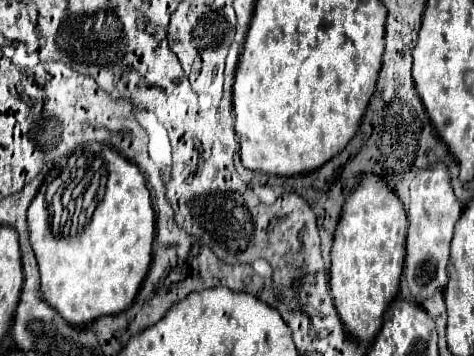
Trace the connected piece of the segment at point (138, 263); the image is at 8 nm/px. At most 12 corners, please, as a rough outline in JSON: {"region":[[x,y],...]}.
{"region":[[99,142],[27,222],[69,324],[125,312],[151,264],[145,176]]}

